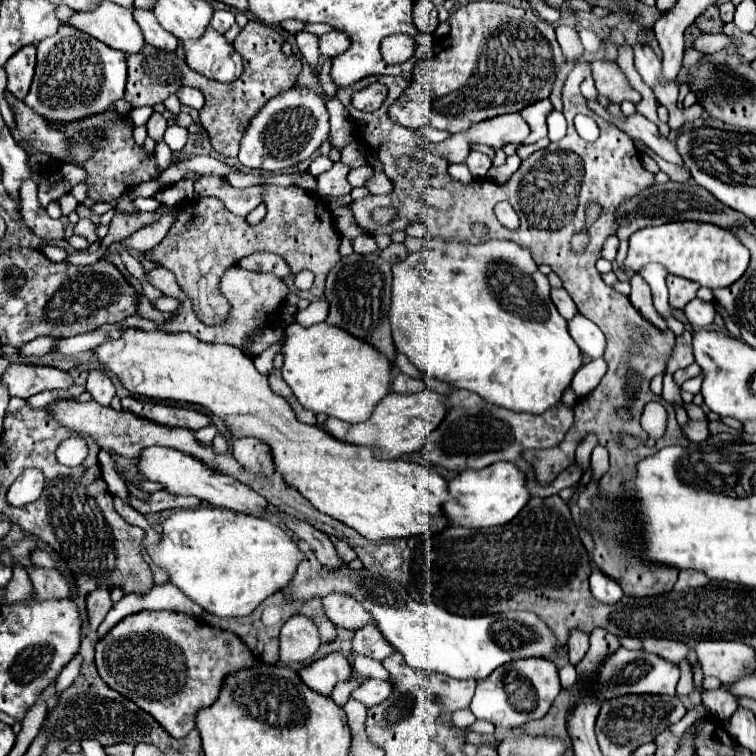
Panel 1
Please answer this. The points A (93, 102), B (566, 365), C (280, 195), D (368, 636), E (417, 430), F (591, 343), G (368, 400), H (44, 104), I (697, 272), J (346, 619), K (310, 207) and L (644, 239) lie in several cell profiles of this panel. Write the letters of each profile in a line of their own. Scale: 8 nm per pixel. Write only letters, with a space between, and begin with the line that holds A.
A H
B
C K
D
E
F
G
I L
J

